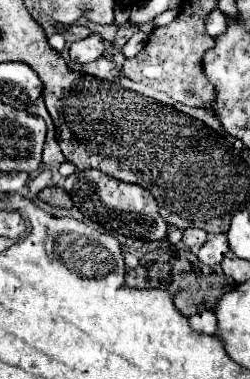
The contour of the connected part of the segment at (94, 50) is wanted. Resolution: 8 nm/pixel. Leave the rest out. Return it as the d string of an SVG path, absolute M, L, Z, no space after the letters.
M90 33L88 37L74 41L70 45L70 59L74 63L92 63L96 61L104 51L104 39L100 33Z

